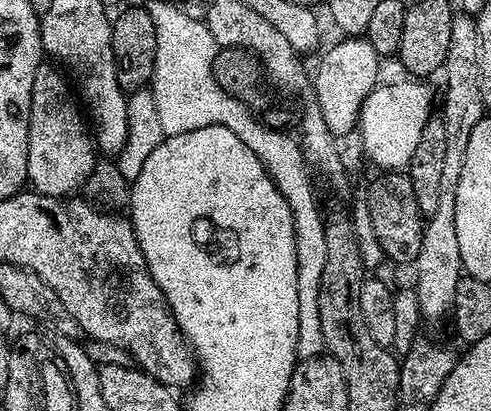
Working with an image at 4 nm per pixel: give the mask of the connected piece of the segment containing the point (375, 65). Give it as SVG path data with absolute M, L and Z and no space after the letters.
M347 36L339 39L323 56L317 72L311 80L311 90L320 106L323 120L334 137L351 133L358 127L360 110L370 92L376 88L379 79L381 59L369 40L363 36Z

